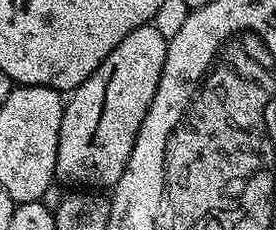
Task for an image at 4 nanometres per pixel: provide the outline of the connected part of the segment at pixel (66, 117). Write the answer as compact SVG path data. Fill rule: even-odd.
M153 23L140 26L136 31L130 32L126 40L120 42L120 46L112 50L108 58L104 58L104 62L100 62L98 69L82 85L69 93L68 103L62 109L55 177L82 190L113 189L120 174L124 174L124 166L128 166L128 158L132 154L136 134L140 134L144 114L148 114L148 106L152 106L152 98L156 98L156 86L160 86L167 43L168 40L154 28Z

